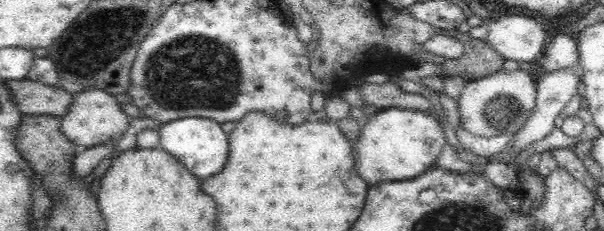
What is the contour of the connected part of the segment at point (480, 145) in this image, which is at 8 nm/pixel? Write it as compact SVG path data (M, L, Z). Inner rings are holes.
M462 125L455 127L456 136L460 147L466 151L466 155L477 158L490 157L506 150L515 135L496 135L496 137L477 137L463 129Z

